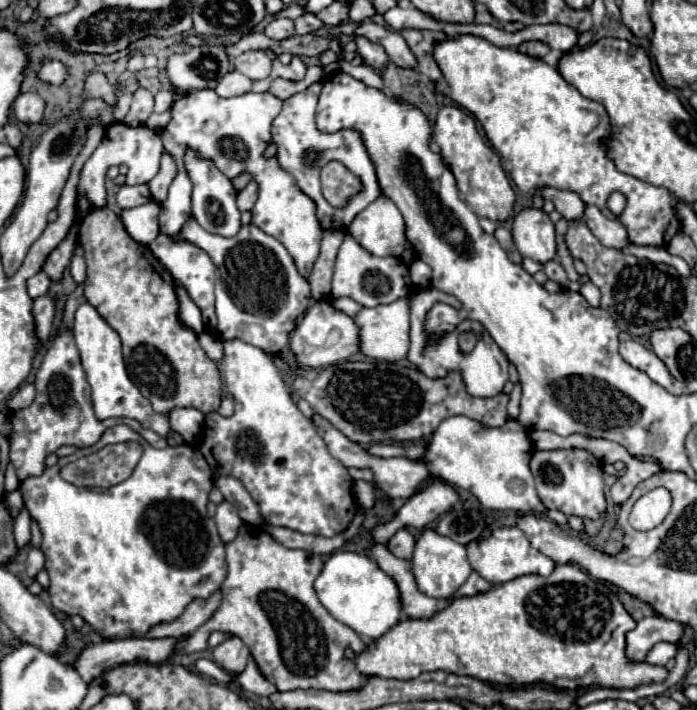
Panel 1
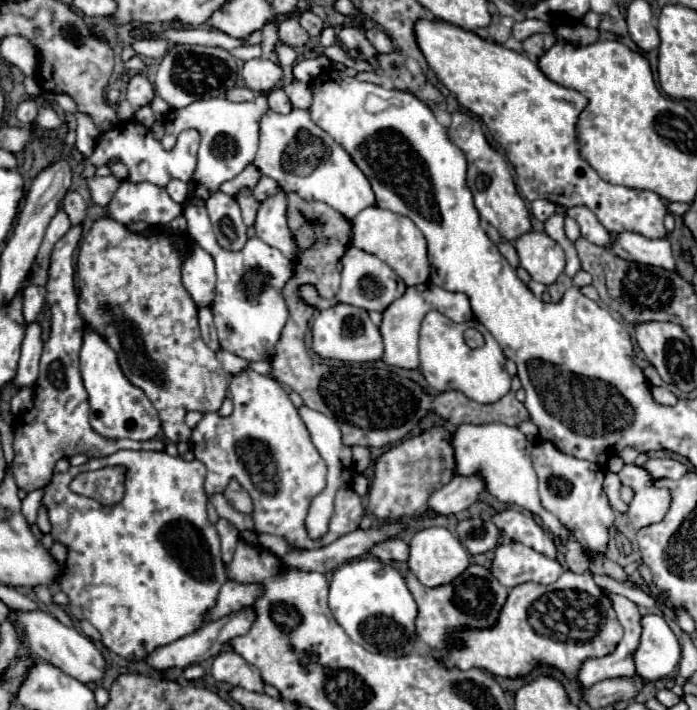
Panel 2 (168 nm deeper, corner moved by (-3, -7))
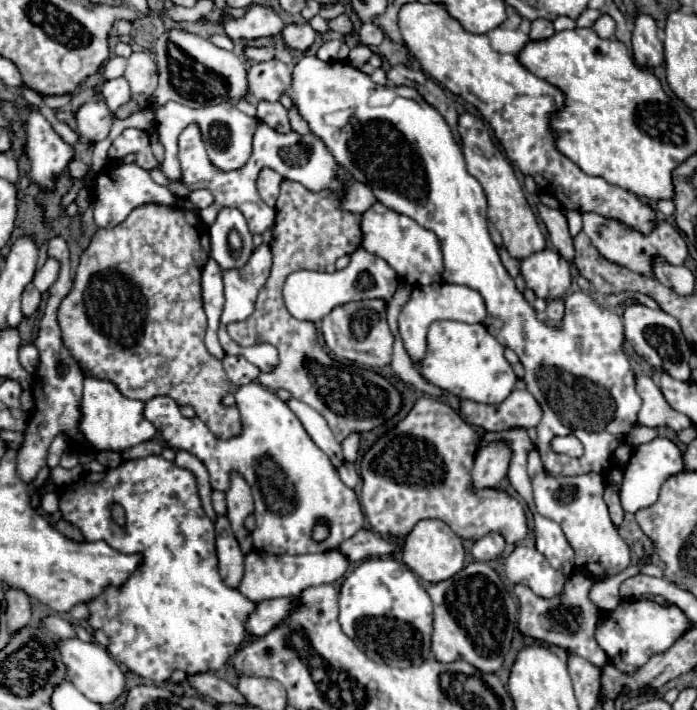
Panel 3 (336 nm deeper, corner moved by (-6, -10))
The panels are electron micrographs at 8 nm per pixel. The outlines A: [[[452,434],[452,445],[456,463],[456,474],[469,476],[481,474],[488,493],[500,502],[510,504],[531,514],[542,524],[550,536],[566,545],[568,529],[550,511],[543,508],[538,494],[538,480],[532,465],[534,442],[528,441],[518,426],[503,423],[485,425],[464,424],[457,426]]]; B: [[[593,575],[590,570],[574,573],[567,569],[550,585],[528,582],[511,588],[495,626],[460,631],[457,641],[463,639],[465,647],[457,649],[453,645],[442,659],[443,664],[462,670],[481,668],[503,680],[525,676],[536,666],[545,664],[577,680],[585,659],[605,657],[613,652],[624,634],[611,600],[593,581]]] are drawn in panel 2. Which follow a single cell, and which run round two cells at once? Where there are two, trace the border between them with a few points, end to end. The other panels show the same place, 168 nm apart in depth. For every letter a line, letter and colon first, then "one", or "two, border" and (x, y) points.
A: one
B: one

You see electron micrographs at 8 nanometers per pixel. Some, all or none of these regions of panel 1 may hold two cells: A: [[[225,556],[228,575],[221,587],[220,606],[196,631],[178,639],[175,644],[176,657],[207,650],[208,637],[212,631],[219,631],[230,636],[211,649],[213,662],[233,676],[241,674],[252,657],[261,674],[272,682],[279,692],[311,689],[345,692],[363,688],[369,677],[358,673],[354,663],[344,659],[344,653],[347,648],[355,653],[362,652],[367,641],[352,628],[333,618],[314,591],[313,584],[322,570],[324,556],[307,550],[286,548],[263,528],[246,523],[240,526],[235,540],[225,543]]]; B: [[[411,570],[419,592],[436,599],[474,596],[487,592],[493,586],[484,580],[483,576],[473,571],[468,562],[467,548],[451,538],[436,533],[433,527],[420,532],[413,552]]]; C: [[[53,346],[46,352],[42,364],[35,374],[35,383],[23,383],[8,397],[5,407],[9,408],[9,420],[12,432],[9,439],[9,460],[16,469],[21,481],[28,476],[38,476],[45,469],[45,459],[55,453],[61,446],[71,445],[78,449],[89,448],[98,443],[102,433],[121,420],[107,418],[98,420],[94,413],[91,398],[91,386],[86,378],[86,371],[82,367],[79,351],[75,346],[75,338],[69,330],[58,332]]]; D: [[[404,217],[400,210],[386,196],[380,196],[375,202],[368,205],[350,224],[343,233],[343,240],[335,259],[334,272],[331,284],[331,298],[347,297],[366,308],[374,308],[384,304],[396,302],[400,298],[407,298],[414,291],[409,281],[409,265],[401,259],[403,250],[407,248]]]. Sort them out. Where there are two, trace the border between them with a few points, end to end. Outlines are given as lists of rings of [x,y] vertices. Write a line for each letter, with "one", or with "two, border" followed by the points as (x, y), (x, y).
A: two, border (230, 636), (232, 634), (237, 635), (247, 647), (251, 656)
B: two, border (473, 571), (454, 592), (455, 596)
C: two, border (34, 384), (35, 393), (31, 402), (26, 407), (10, 412)
D: two, border (346, 231), (366, 249), (376, 255), (395, 255), (400, 257)

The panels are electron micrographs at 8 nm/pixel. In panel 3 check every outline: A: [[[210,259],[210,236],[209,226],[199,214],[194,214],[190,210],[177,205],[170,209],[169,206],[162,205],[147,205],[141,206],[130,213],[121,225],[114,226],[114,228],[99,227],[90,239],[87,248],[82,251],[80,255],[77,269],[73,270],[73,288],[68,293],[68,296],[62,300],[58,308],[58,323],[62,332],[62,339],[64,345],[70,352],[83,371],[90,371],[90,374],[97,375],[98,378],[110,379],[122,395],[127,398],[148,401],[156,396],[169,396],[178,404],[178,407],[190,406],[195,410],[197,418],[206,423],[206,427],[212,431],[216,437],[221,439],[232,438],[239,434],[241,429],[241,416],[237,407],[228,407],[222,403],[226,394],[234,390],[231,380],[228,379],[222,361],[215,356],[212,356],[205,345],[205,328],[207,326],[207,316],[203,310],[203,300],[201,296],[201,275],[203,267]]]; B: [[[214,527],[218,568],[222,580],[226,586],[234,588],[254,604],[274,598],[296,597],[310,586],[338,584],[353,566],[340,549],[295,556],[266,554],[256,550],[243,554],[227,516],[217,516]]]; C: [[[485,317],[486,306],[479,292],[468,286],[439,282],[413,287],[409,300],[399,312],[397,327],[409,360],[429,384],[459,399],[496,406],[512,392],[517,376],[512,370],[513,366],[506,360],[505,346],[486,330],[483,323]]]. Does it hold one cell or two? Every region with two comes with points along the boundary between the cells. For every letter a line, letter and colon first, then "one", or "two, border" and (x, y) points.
A: one
B: two, border (245, 554), (244, 571), (238, 585), (234, 588)
C: two, border (482, 323), (466, 323), (445, 318), (437, 319), (427, 329), (424, 355), (418, 368)

